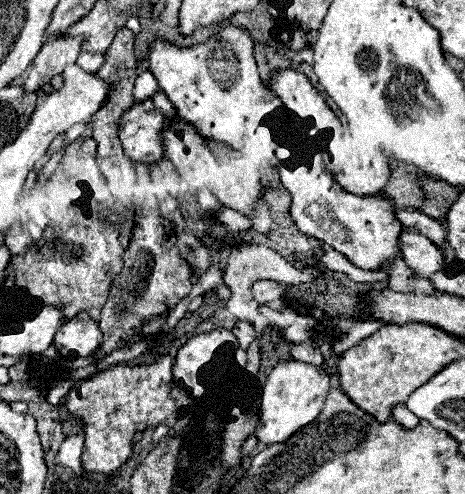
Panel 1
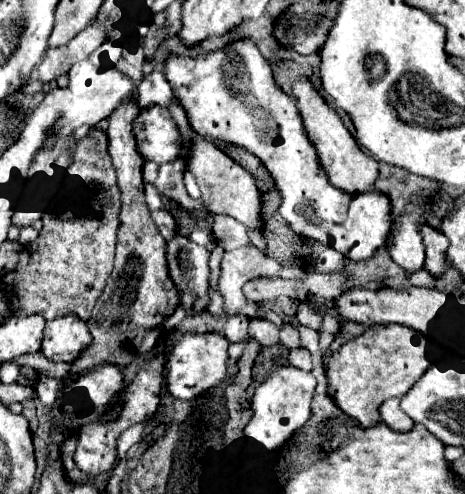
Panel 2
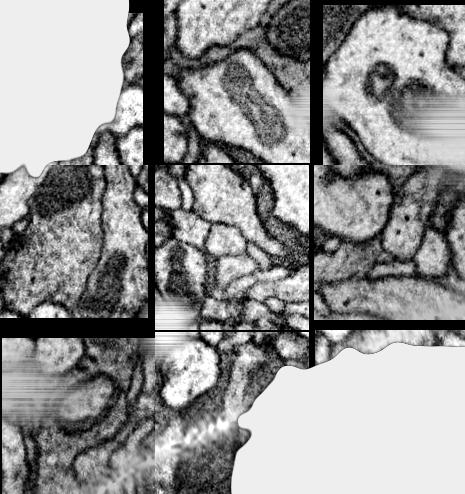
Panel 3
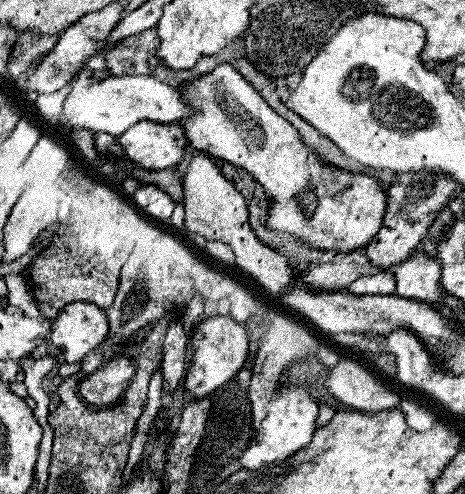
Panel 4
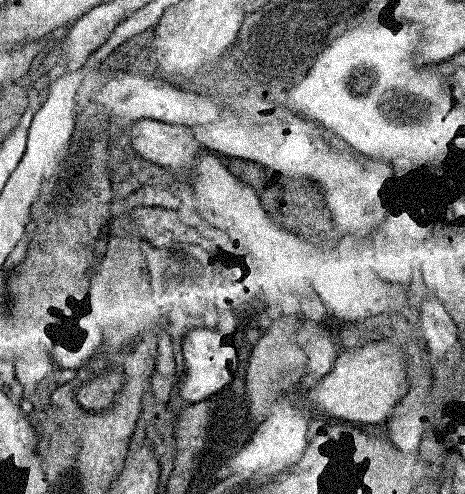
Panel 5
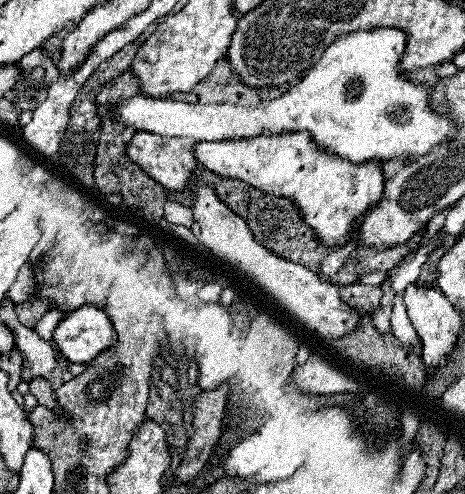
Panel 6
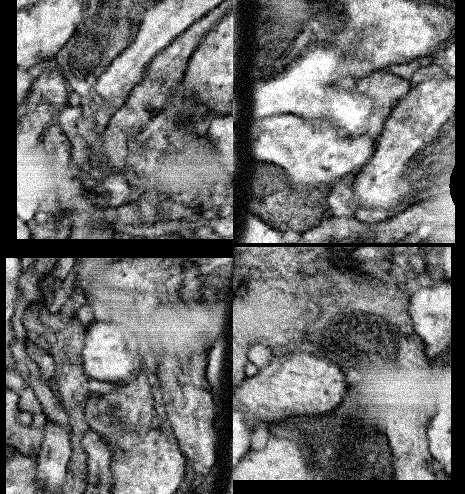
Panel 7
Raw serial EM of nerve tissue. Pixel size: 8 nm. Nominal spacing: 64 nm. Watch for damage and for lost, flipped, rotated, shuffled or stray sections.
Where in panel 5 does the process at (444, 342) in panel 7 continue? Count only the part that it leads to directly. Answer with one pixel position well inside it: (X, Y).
(445, 277)

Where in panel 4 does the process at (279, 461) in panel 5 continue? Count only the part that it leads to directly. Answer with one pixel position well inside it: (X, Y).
(289, 427)

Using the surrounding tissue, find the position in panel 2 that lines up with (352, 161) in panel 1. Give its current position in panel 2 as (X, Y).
(344, 165)

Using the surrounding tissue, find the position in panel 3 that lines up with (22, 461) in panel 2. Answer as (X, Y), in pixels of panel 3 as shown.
(17, 472)

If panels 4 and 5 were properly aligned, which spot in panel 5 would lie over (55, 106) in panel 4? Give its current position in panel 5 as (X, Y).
(68, 91)

